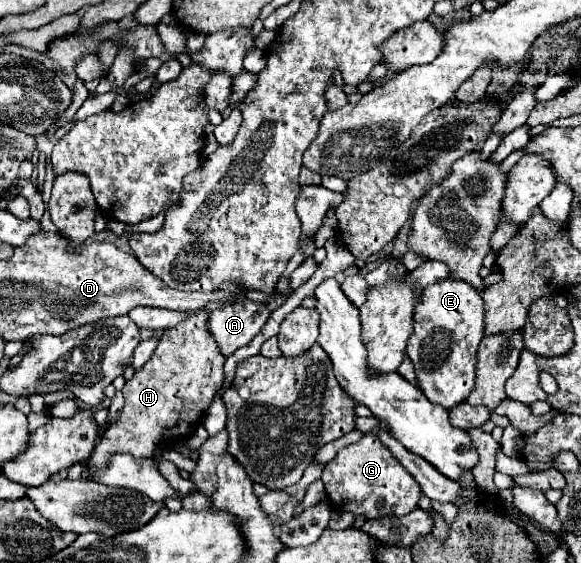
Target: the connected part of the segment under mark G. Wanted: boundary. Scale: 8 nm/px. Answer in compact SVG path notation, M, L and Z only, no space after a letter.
M365 433L357 443L341 449L333 461L329 461L321 475L325 491L335 511L351 511L365 515L367 519L385 515L407 515L417 509L421 487L409 475L409 471L379 443L377 435Z

